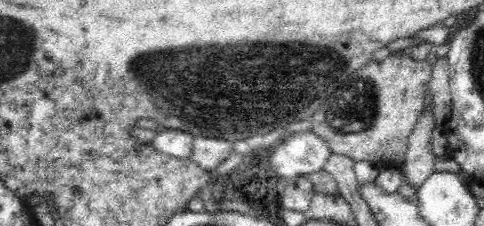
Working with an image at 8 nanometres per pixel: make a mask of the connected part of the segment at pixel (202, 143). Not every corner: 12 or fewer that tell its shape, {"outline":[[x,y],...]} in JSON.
{"outline":[[194,136],[190,159],[213,170],[238,149],[220,138]]}

